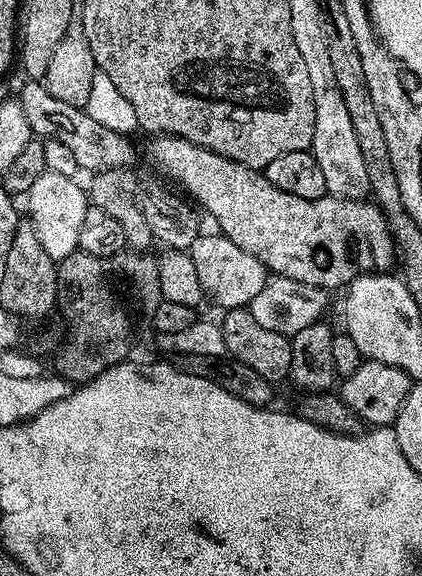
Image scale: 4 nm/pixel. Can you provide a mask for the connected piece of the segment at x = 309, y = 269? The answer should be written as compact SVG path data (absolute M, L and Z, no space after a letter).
M160 134L152 137L150 141L147 146L148 160L168 174L172 183L180 182L184 190L182 193L192 203L211 213L212 220L219 225L216 226L218 233L233 240L237 248L245 248L249 256L257 256L257 260L261 260L261 264L267 267L272 275L313 284L331 292L334 291L334 286L346 287L359 274L371 271L387 272L396 265L395 241L389 232L387 217L374 201L330 196L317 200L301 200L301 196L289 196L289 192L273 188L264 171L237 164L237 160L229 160L211 150L194 146L184 138Z

